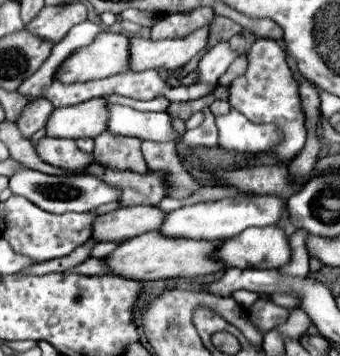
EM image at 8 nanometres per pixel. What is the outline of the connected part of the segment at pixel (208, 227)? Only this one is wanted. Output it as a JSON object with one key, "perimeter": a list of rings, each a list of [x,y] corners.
{"perimeter":[[[254,195],[254,197],[234,197],[212,203],[198,203],[180,207],[166,215],[158,233],[164,237],[190,237],[196,241],[222,241],[224,237],[234,237],[248,227],[276,225],[284,213],[284,201],[274,195]]]}

